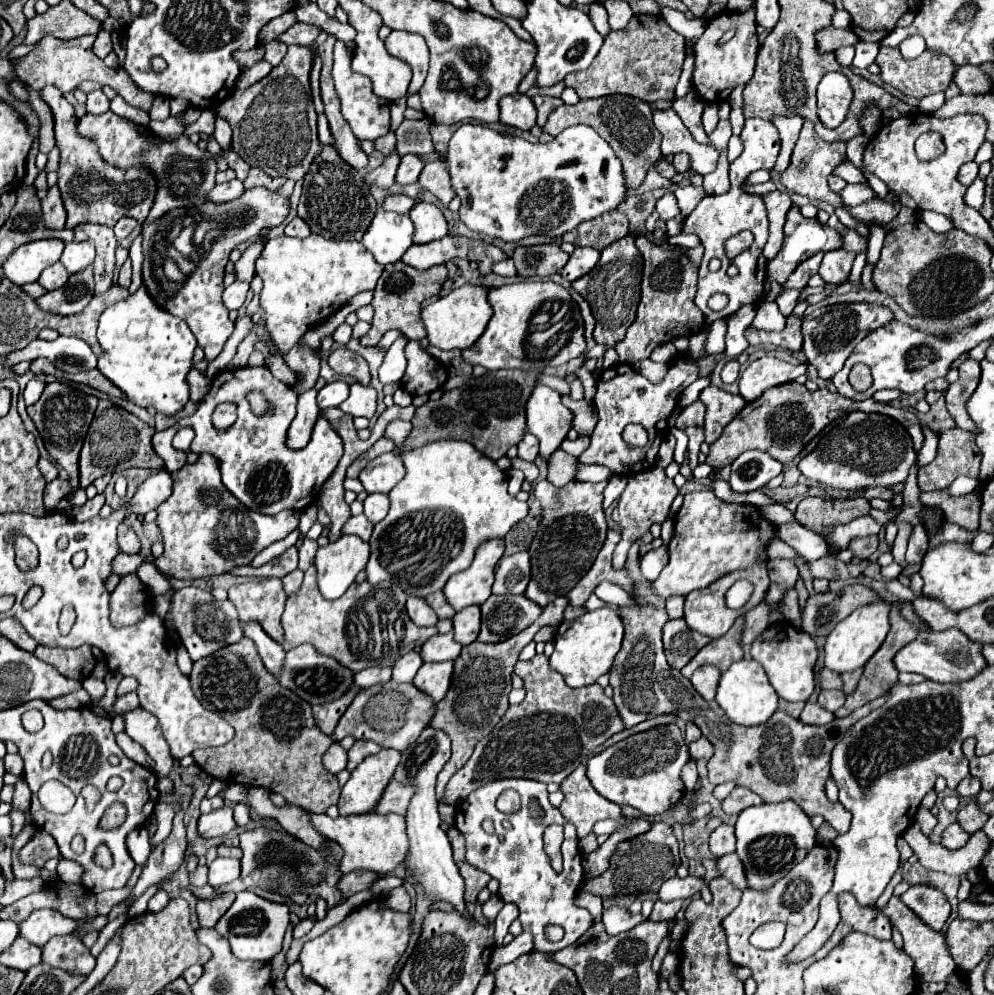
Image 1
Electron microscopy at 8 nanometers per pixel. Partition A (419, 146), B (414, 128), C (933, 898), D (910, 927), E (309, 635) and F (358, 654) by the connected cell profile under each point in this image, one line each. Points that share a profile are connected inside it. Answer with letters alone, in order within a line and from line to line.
A B
C
D
E F

